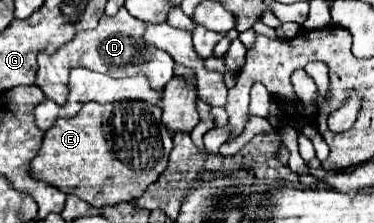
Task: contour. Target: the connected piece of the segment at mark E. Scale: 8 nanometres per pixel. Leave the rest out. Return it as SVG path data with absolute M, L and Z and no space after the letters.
M117 101L109 105L85 103L75 117L59 117L53 127L45 131L43 145L31 161L31 175L37 181L51 183L65 195L77 195L93 207L113 205L119 201L133 201L165 171L173 147L169 131L161 123L161 109L157 105L139 101Z

